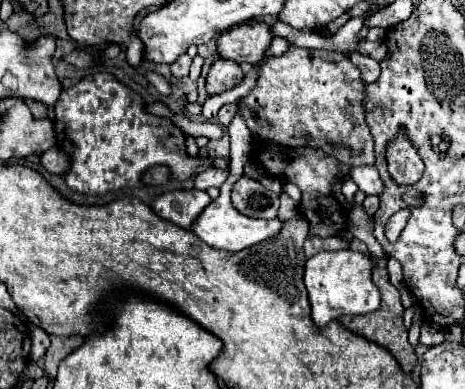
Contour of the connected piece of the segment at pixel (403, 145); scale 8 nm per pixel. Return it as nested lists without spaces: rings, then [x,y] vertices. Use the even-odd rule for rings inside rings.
[[[404,130],[388,142],[386,162],[390,176],[398,184],[416,184],[424,174],[424,163]]]

